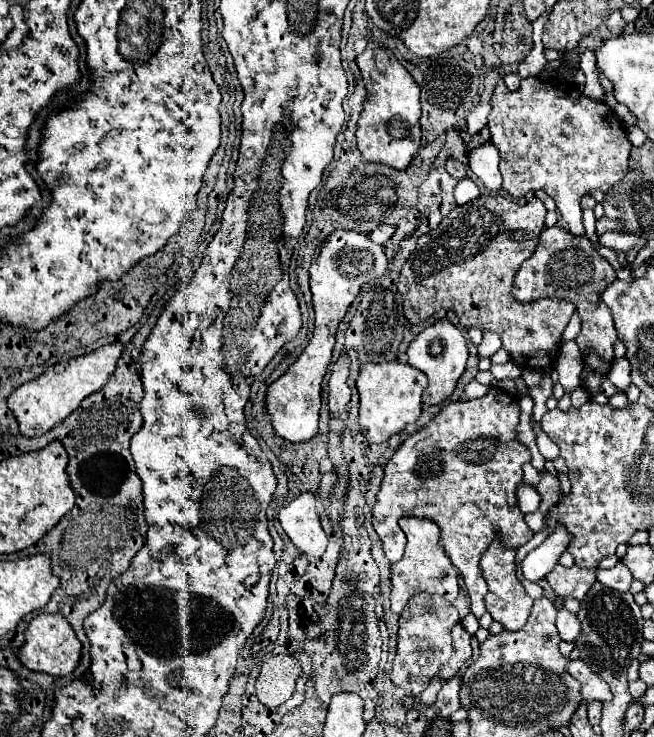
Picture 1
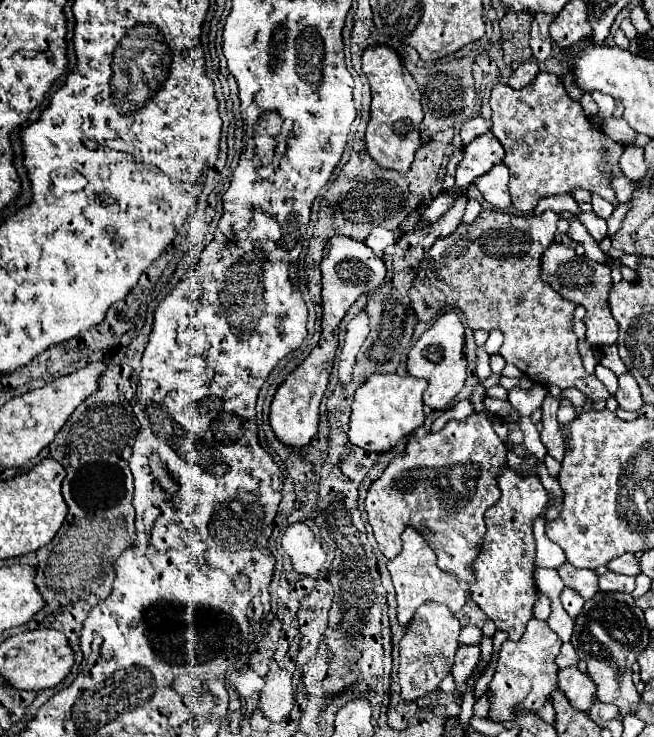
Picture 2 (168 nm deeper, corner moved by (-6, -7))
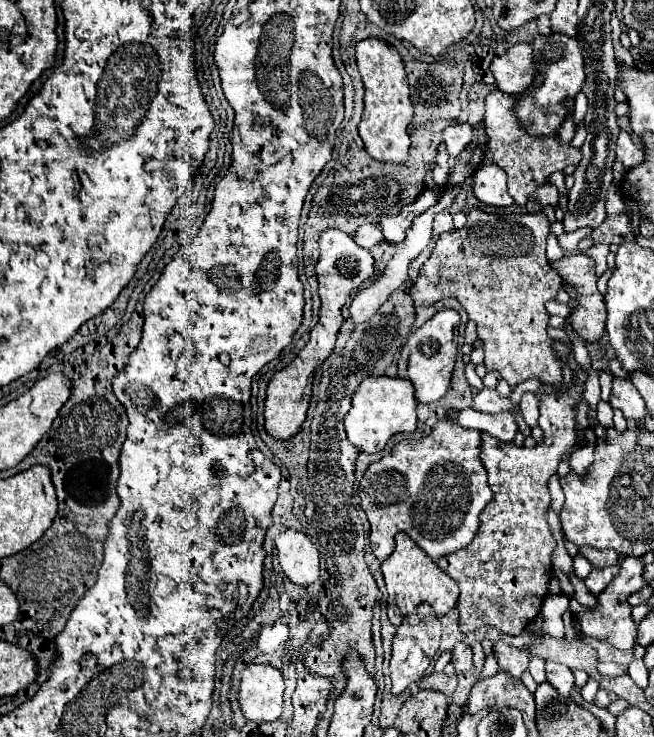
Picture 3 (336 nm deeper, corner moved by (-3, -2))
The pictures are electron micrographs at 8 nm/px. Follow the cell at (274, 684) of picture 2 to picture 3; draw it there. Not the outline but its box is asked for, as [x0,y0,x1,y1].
[240,665,284,721]

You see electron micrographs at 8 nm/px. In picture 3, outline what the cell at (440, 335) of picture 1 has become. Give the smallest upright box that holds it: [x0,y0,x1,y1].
[398,309,460,403]

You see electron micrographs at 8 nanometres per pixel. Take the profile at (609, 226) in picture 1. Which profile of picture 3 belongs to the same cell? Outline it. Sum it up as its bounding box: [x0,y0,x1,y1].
[526,183,560,213]

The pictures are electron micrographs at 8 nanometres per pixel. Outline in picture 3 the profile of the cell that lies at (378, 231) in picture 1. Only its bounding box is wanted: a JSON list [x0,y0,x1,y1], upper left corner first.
[354,223,382,249]

